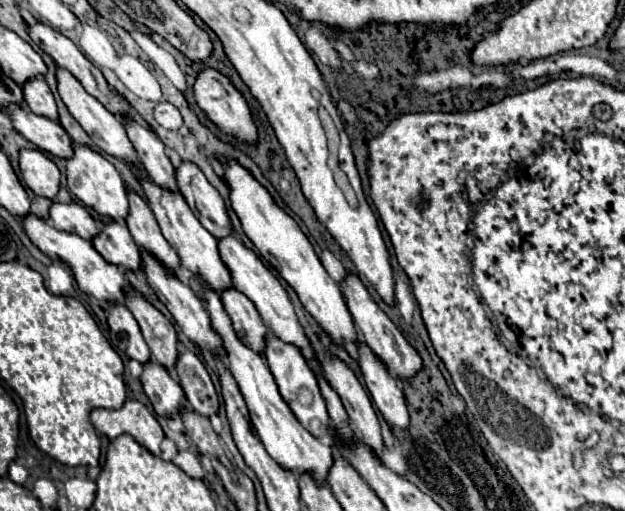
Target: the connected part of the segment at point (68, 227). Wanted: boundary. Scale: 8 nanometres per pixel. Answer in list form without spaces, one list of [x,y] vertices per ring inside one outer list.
[[[54,202],[50,208],[50,224],[56,230],[78,234],[84,240],[92,240],[100,232],[94,218],[88,214],[88,210],[74,202],[72,204]]]

